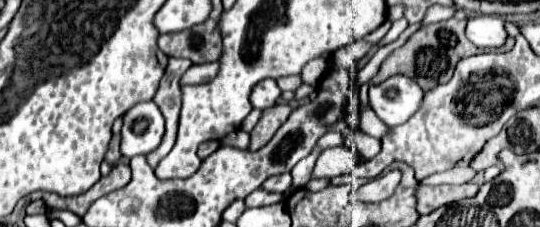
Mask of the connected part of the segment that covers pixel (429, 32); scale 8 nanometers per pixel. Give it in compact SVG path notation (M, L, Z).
M448 18L448 20L436 22L436 24L426 24L424 28L418 28L412 36L408 36L408 40L400 48L396 48L392 54L388 54L388 58L382 62L382 66L376 72L376 76L372 78L372 82L380 84L382 80L390 78L394 74L404 74L404 76L410 76L422 90L430 90L436 84L444 84L444 80L450 80L454 66L460 58L486 52L484 48L476 48L464 36L464 26L466 26L464 20Z

